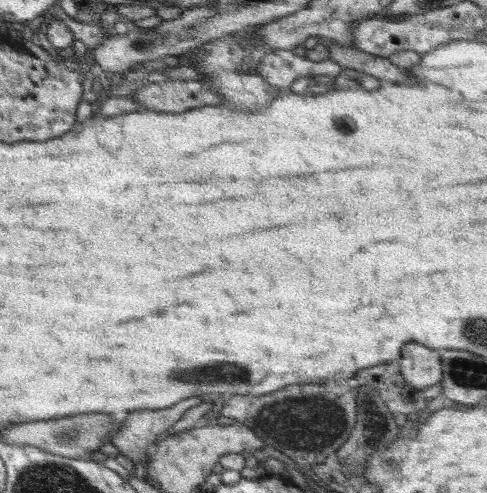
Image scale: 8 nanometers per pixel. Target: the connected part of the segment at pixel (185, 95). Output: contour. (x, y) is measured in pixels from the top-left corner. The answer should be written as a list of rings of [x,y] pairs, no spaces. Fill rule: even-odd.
[[[196,80],[149,84],[132,94],[141,108],[165,113],[181,113],[203,106],[216,106],[223,98],[208,84]]]

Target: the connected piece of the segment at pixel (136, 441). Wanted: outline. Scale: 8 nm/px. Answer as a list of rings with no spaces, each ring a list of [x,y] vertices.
[[[190,397],[168,408],[141,411],[132,410],[130,415],[128,415],[121,424],[117,425],[117,432],[114,432],[114,435],[110,437],[110,443],[118,449],[120,454],[128,457],[134,464],[142,464],[149,461],[151,457],[149,448],[154,444],[154,440],[156,440],[162,432],[166,432],[166,429],[174,426],[176,421],[180,420],[187,410],[198,406],[203,401],[204,398],[201,397]]]

